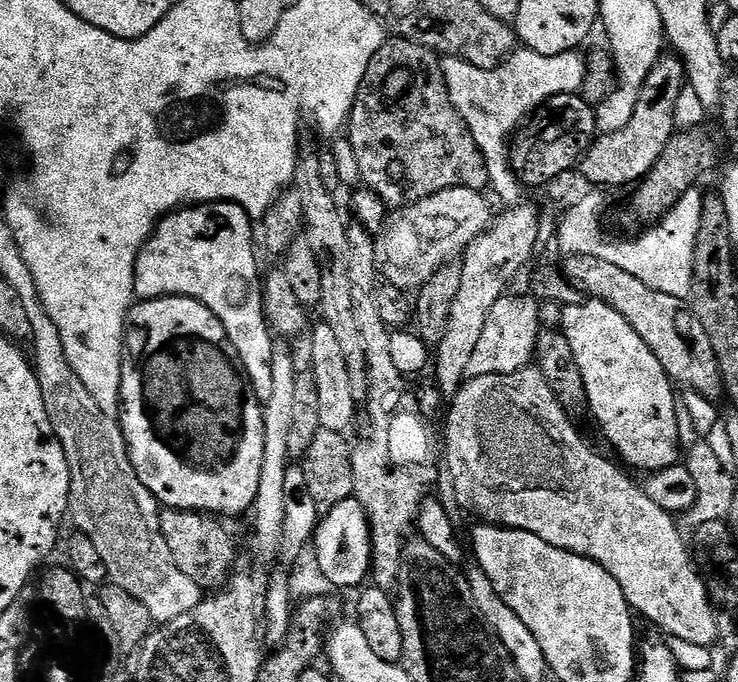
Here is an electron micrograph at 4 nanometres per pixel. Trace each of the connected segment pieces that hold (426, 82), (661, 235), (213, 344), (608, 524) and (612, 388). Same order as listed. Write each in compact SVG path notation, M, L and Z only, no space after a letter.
M388 38L381 43L378 54L372 55L370 66L362 78L362 86L346 125L346 138L350 146L354 146L363 183L379 194L389 209L406 208L451 188L484 192L489 187L486 162L464 120L450 102L441 57L421 44L399 38Z
M572 169L558 174L558 177L544 188L545 194L565 210L556 236L562 256L599 258L602 262L621 267L652 290L684 300L689 299L693 286L694 246L697 245L698 227L701 225L703 191L695 187L684 192L683 198L671 208L663 220L643 229L643 233L637 239L620 240L608 238L602 224L607 193L598 191L589 184L578 191L578 182L580 183L579 173Z
M163 296L157 300L140 300L133 303L132 309L124 319L124 369L120 387L120 429L124 432L124 441L130 454L130 462L146 490L156 503L164 508L177 508L183 512L206 512L217 518L240 516L251 509L262 482L262 458L266 454L266 434L264 433L264 409L262 401L254 394L254 386L234 350L234 342L226 334L222 322L200 300L191 300L185 296Z
M529 366L518 370L514 374L486 374L485 376L474 376L465 379L459 390L455 392L450 405L446 410L446 421L448 426L444 432L444 460L446 471L454 482L454 494L456 501L460 503L465 513L473 512L485 524L494 524L502 528L513 528L514 530L526 530L530 534L538 534L542 542L550 542L550 546L558 546L558 550L570 550L579 556L590 558L602 566L610 574L614 574L614 582L622 586L622 594L626 594L626 602L632 608L637 617L645 616L652 624L657 624L662 631L672 640L682 642L694 642L694 646L712 648L715 640L720 636L720 628L716 625L716 616L712 613L713 601L708 601L708 588L700 581L692 560L688 557L688 548L676 529L673 513L662 510L662 506L655 504L639 483L635 484L629 473L623 467L615 468L604 456L595 456L588 449L586 441L580 437L578 429L572 425L573 417L564 411L564 407L558 402L554 390L550 390L548 379L540 373L540 369Z
M591 298L581 300L584 300L581 304L572 304L569 308L565 307L561 311L558 328L559 331L564 333L566 342L570 342L570 350L574 350L574 358L578 362L578 370L582 370L582 382L586 382L590 412L596 415L596 420L600 423L605 438L616 447L617 454L625 460L623 463L629 469L637 468L638 471L644 472L643 474L651 474L661 472L664 468L677 467L681 463L680 451L682 451L682 445L680 443L680 431L678 430L678 394L676 398L677 389L674 387L672 379L666 374L666 370L662 370L662 362L658 362L658 358L654 358L654 350L650 350L650 346L646 346L646 342L642 342L642 338L638 338L638 330L634 330L634 326L630 326L630 322L626 322L626 318L622 318L622 314L618 314L618 310L614 310L614 306L610 306L604 300L593 300Z

